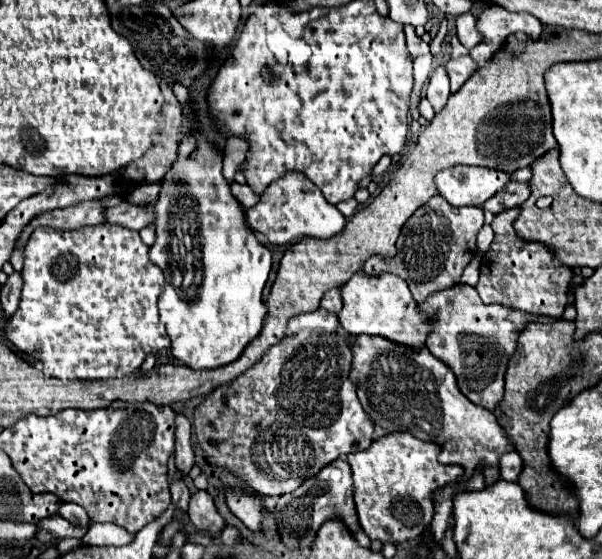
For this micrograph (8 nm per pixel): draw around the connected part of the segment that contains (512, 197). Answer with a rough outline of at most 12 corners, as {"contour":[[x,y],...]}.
{"contour":[[509,181],[483,211],[493,215],[521,207],[531,191],[527,183]]}

